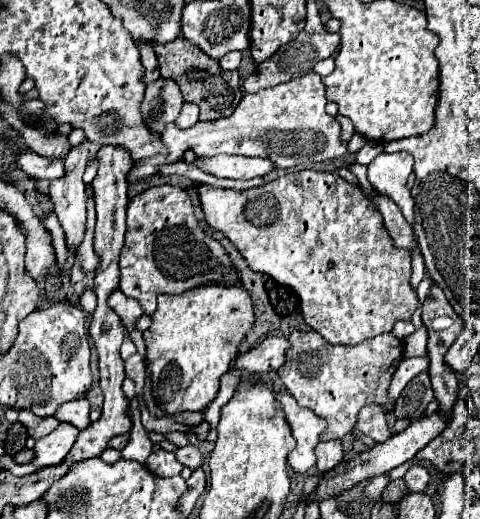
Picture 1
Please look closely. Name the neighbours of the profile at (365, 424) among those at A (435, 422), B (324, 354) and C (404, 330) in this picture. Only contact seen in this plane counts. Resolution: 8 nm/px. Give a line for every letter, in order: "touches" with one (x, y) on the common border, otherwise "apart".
A: touches (385, 440)
B: touches (365, 406)
C: apart

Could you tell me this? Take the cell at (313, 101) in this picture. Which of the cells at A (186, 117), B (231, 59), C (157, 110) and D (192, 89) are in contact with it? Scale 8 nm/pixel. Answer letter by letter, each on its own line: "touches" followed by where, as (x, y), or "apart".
A: touches (186, 127)
B: apart
C: touches (166, 125)
D: touches (224, 116)

